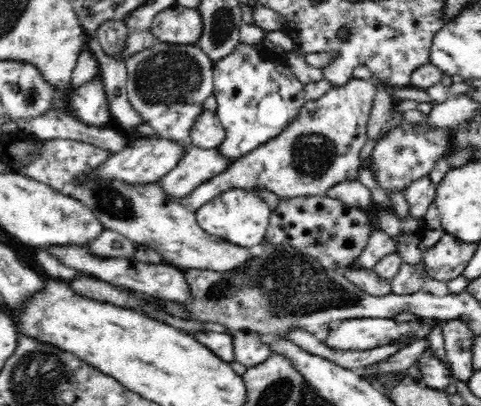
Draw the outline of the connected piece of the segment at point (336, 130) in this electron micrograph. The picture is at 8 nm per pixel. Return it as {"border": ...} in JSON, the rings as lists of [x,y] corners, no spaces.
{"border":[[[352,77],[345,85],[334,87],[317,100],[307,100],[301,107],[299,115],[289,123],[289,126],[281,131],[273,140],[265,143],[257,150],[251,151],[245,157],[223,171],[220,175],[198,185],[187,198],[186,204],[193,210],[205,206],[215,197],[221,196],[224,192],[233,189],[247,191],[269,191],[277,195],[281,200],[297,199],[305,197],[329,197],[329,191],[334,185],[346,181],[353,181],[358,178],[360,172],[360,151],[368,142],[368,121],[372,109],[372,101],[376,96],[374,78],[359,79]]]}

